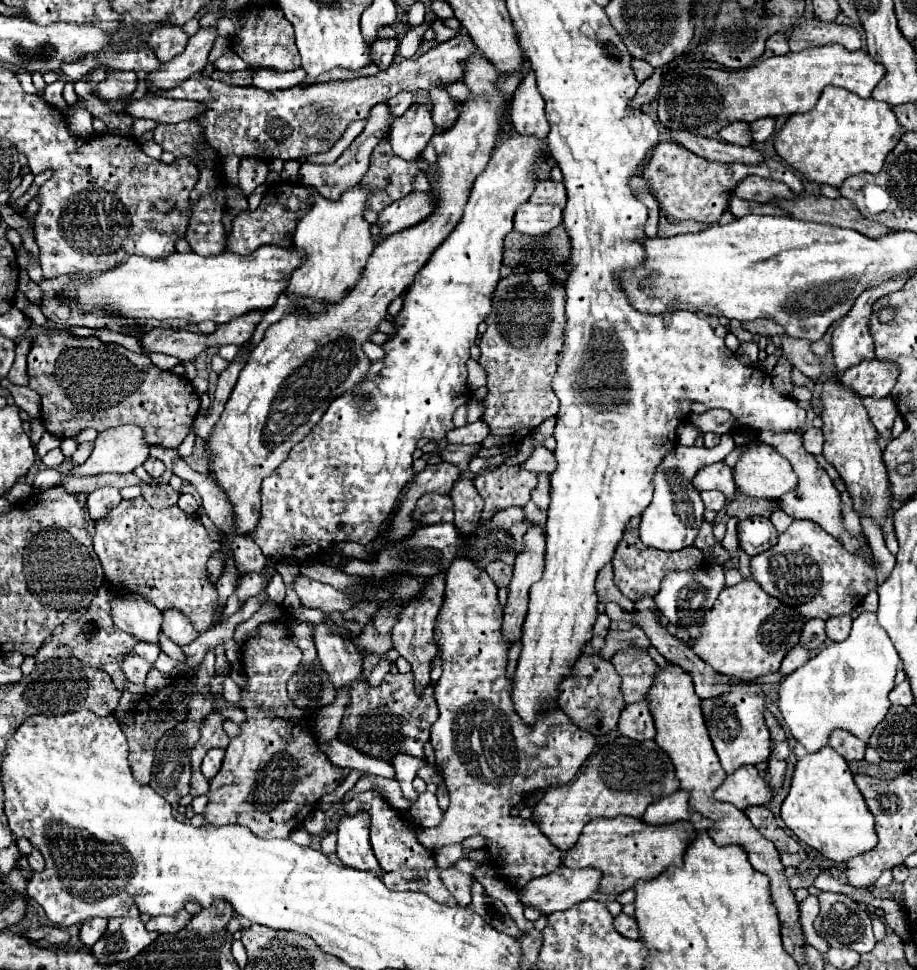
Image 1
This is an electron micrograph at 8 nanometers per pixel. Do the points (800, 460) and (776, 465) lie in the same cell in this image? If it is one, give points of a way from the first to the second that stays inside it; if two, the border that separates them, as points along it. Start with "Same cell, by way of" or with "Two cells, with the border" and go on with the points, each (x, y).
Two cells, with the border (763, 444), (771, 445), (781, 456), (787, 458), (798, 476), (798, 484), (795, 490), (781, 496), (781, 499), (778, 501)

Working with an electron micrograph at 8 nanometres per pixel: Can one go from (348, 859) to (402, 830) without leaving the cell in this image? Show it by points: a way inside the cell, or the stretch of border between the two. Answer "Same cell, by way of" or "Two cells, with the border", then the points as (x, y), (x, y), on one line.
Two cells, with the border (346, 813), (364, 810), (370, 814), (370, 843), (381, 867), (381, 874), (379, 874)

